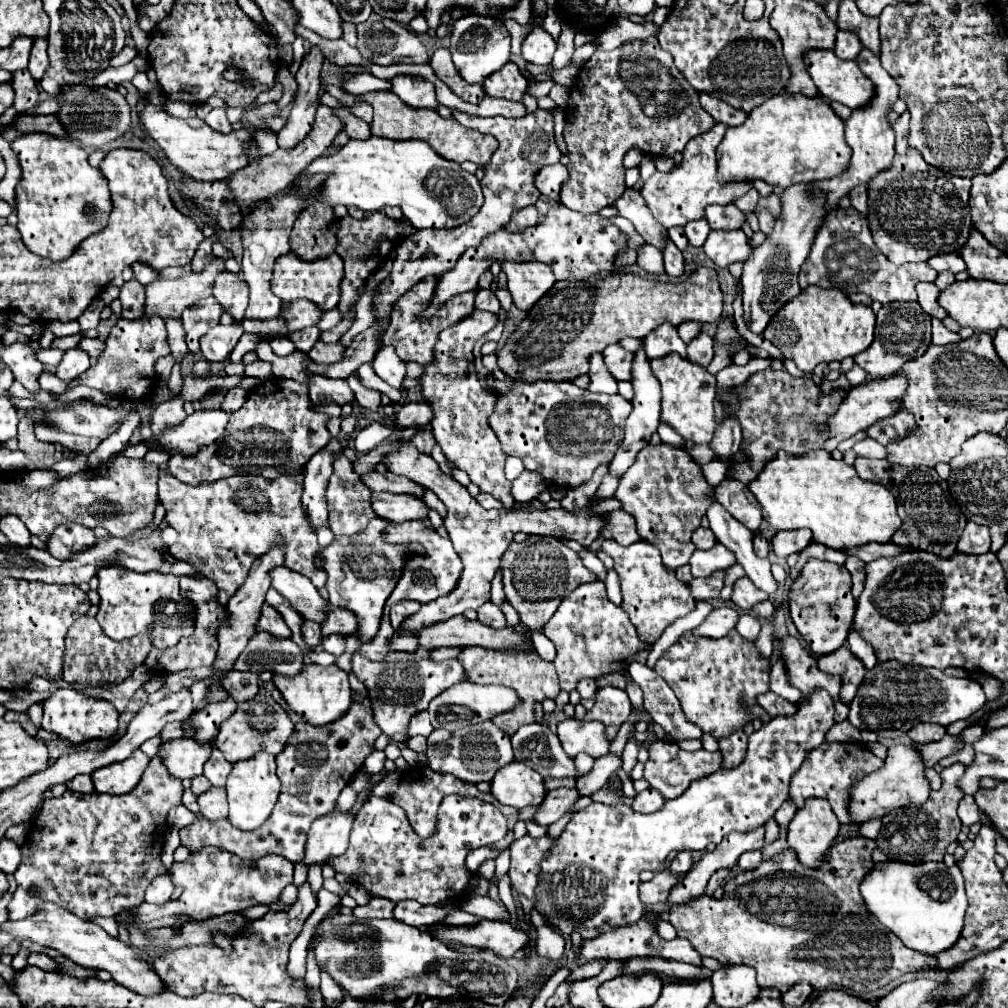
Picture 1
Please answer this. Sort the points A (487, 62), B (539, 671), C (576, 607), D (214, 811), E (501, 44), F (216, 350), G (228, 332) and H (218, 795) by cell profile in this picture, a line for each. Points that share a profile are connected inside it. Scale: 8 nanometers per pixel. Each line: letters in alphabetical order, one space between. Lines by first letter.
A E
B
C
D H
F G

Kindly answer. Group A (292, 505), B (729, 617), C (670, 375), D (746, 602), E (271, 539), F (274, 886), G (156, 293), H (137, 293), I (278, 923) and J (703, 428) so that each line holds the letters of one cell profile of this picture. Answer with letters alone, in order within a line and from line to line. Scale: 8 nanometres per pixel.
A E
B
C J
D
F
G
H
I

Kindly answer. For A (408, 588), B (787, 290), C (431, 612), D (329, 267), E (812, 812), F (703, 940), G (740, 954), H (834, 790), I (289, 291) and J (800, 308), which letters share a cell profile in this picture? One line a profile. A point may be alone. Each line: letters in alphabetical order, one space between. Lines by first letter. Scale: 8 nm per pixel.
A
B
C
D I
E
F G
H
J

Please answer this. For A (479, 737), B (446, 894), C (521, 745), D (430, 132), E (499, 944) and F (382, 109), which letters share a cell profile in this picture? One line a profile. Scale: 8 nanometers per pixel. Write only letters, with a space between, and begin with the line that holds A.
A
B
C
D F
E

